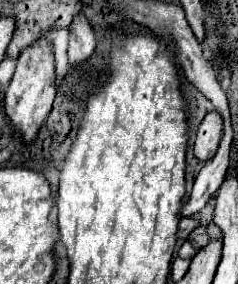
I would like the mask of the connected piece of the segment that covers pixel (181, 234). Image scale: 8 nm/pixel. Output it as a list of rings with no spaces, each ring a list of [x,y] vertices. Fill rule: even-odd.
[[[182,218],[180,228],[178,228],[178,238],[186,238],[196,226],[200,226],[198,218]]]

